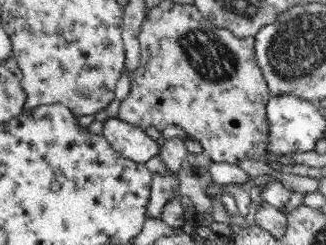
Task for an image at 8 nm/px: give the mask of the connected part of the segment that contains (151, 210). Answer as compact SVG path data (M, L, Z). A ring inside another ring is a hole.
M160 172L151 175L151 193L145 209L146 218L161 218L164 207L180 198L179 179L176 173Z

